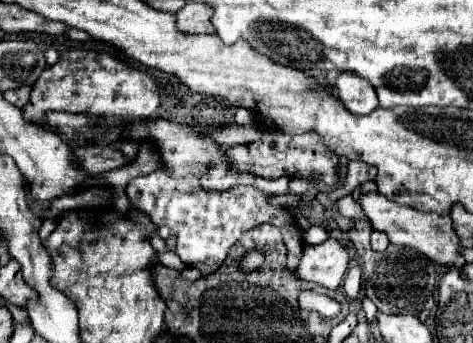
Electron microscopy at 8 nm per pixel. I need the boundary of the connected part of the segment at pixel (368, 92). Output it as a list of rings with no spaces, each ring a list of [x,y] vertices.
[[[340,74],[336,78],[338,98],[346,106],[346,110],[354,116],[366,116],[378,108],[378,98],[374,88],[364,78],[354,78],[354,74]]]

